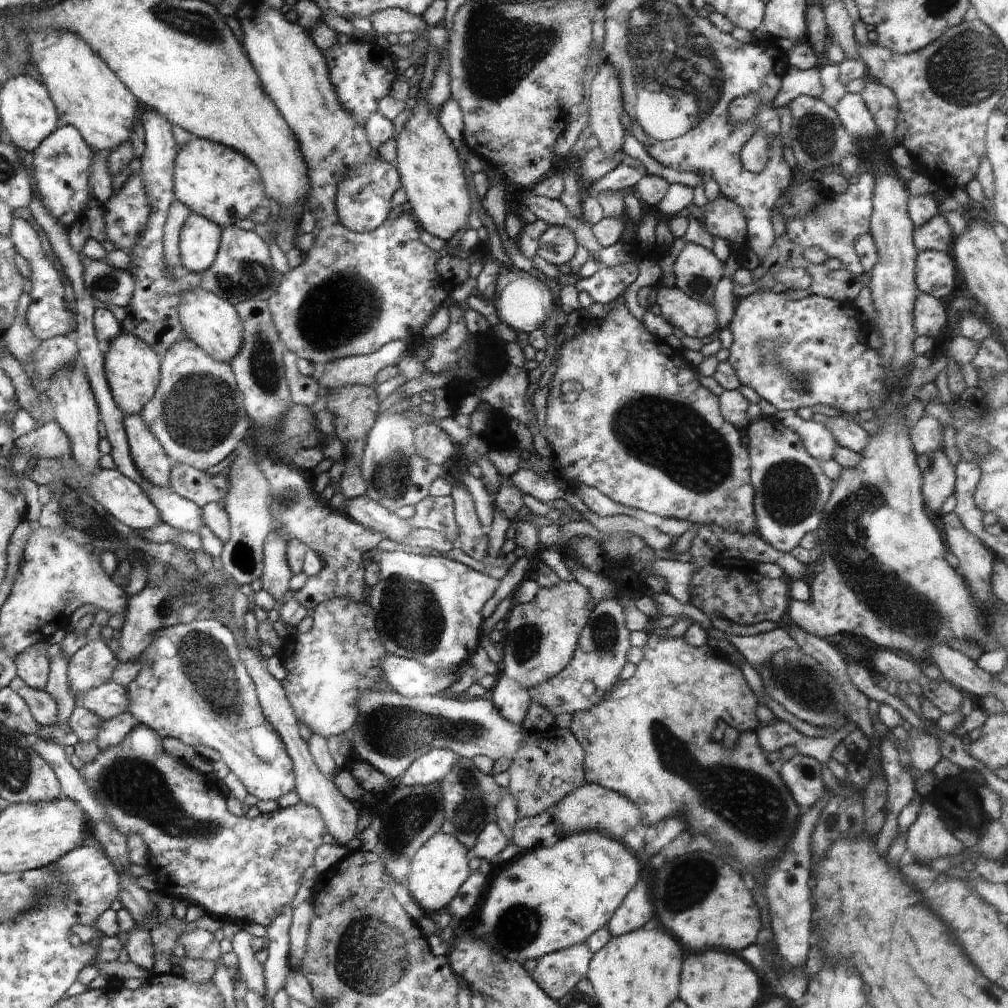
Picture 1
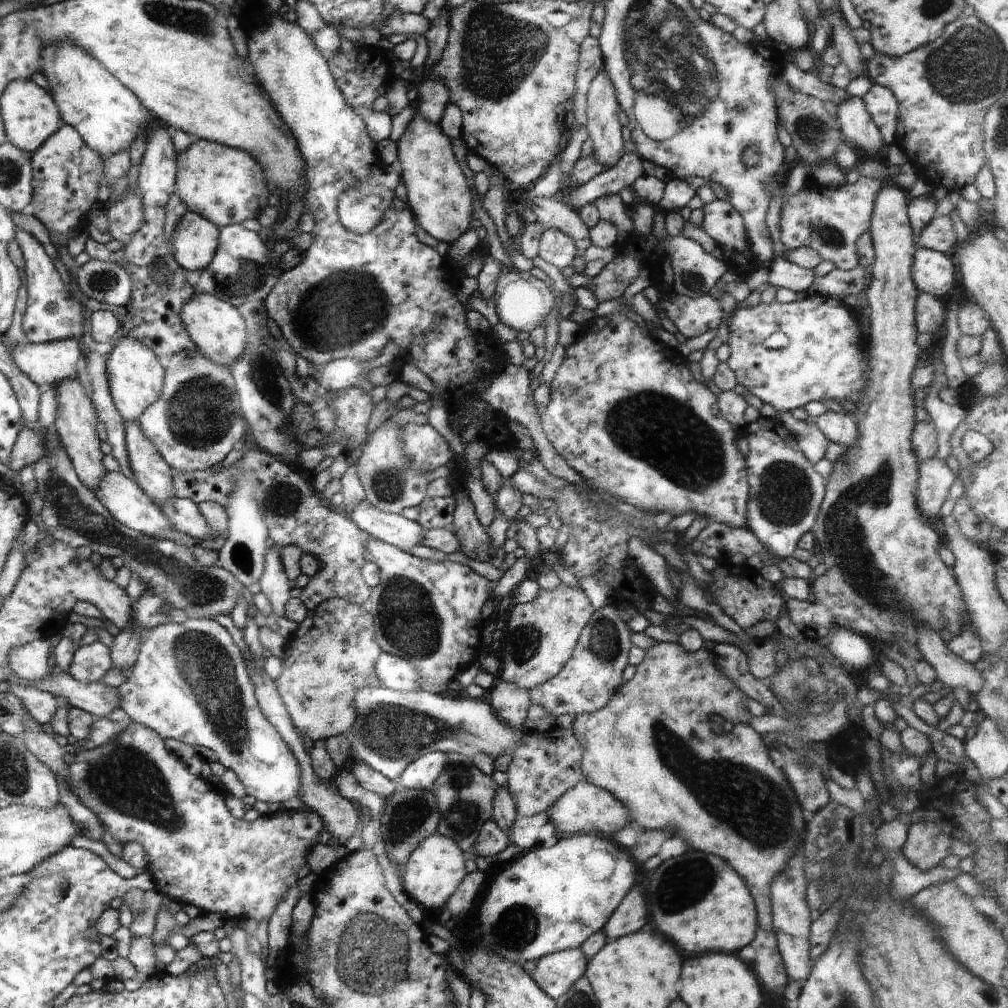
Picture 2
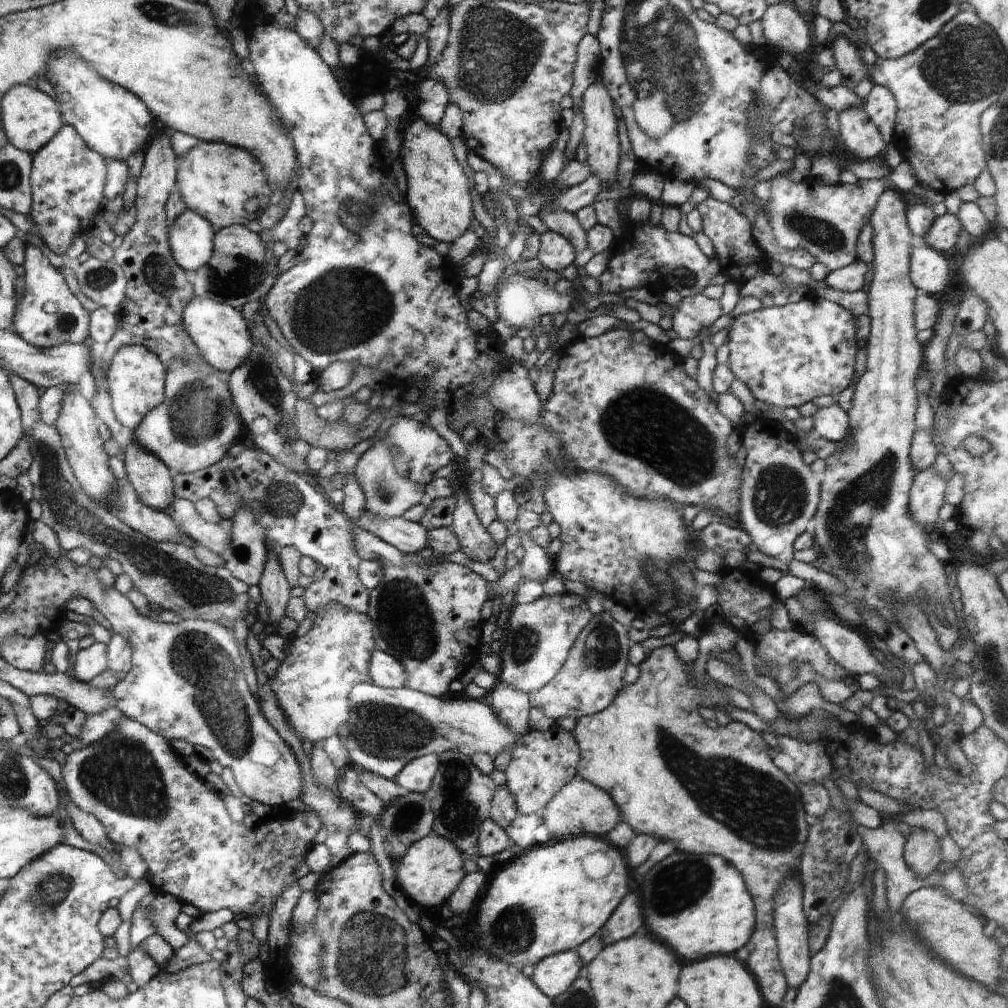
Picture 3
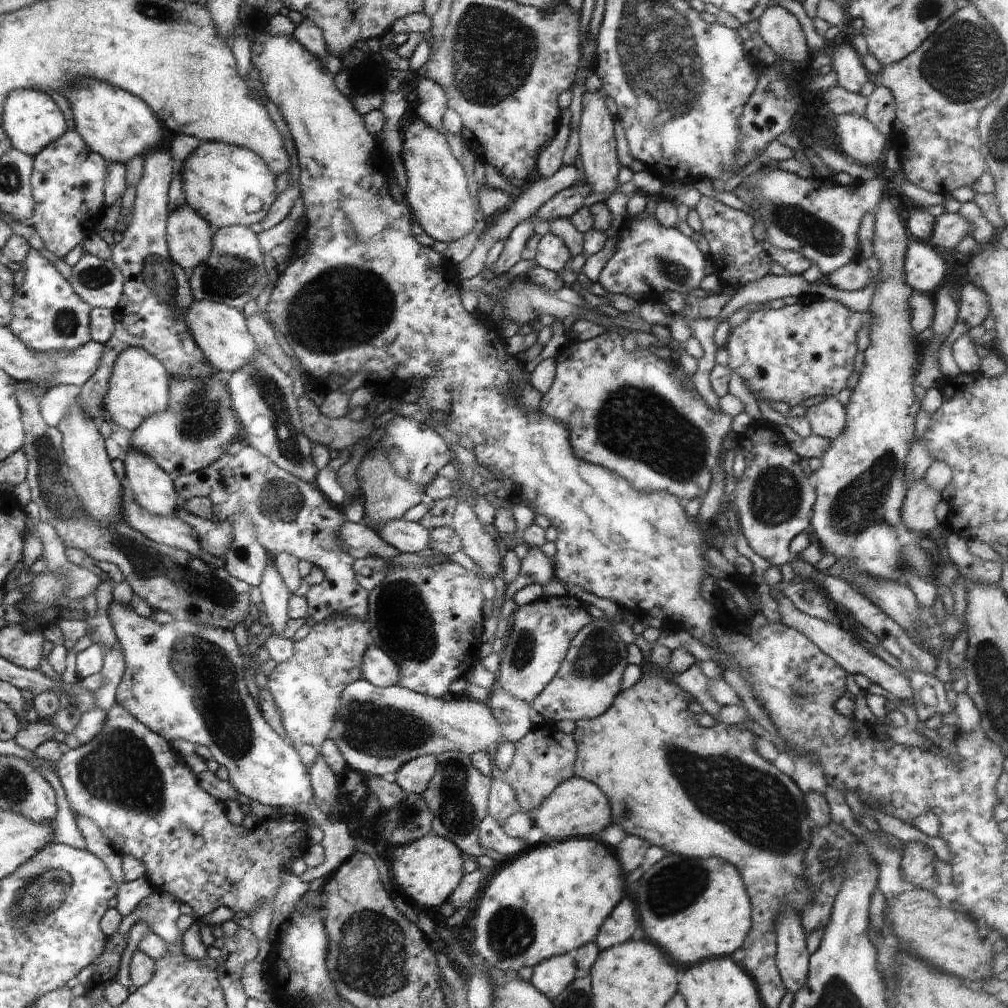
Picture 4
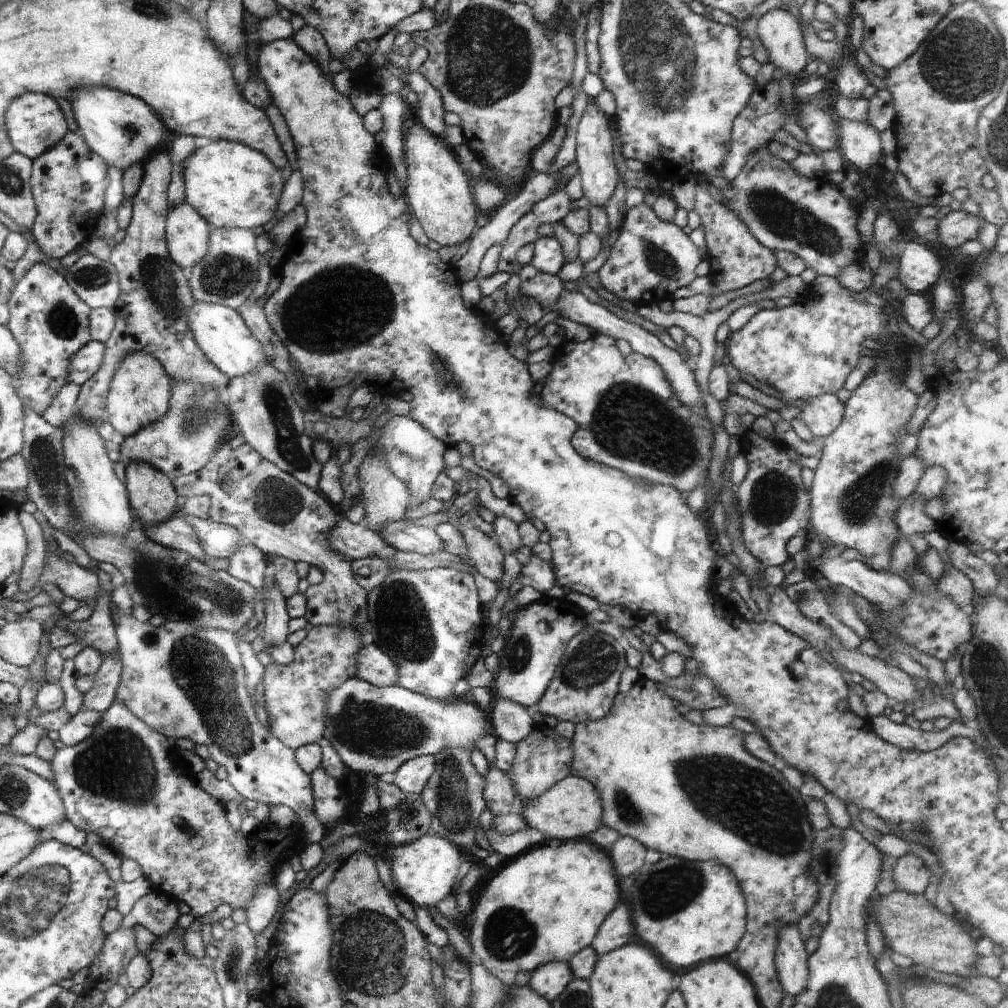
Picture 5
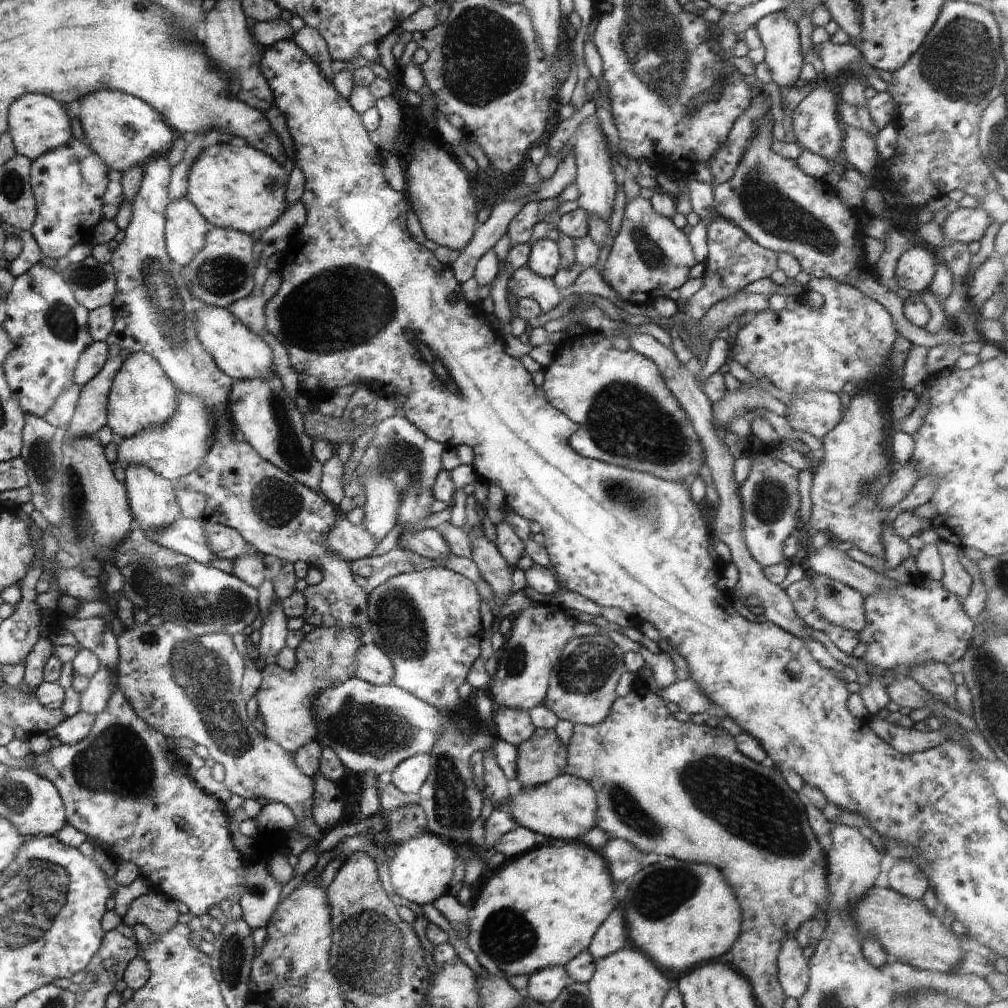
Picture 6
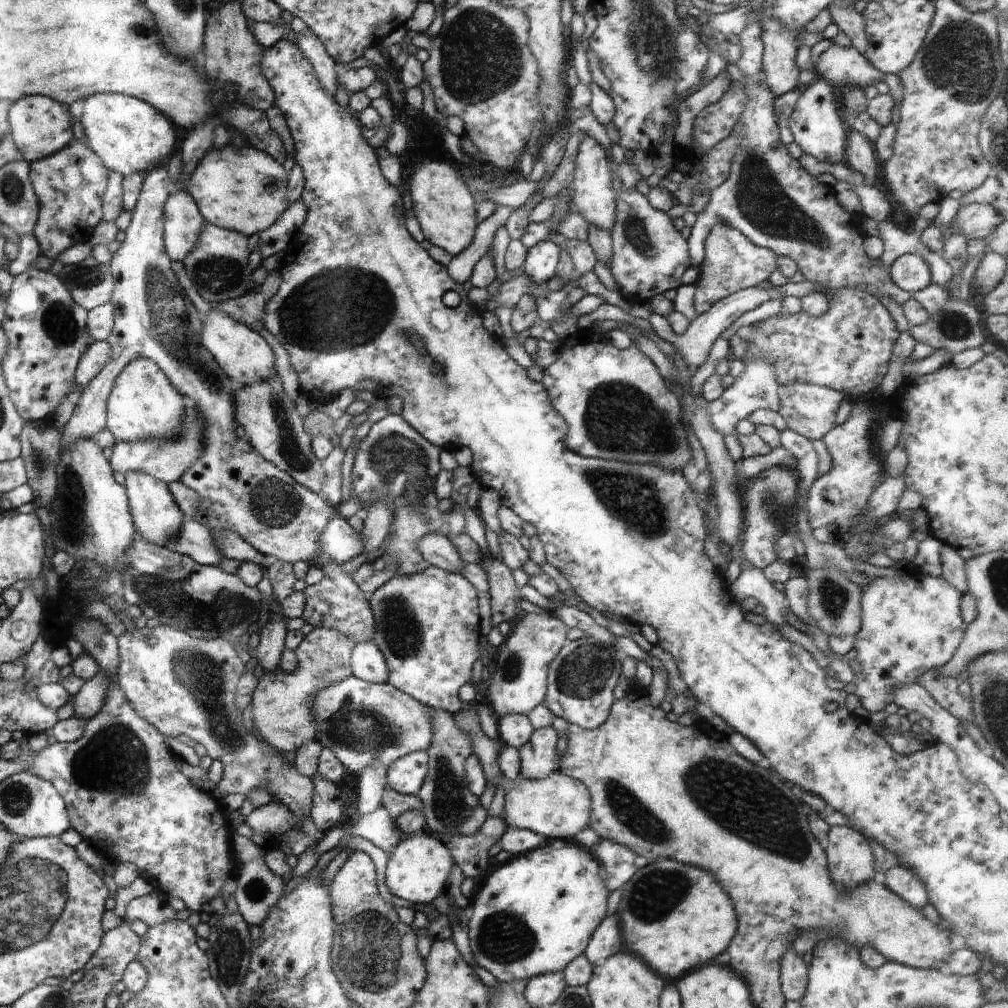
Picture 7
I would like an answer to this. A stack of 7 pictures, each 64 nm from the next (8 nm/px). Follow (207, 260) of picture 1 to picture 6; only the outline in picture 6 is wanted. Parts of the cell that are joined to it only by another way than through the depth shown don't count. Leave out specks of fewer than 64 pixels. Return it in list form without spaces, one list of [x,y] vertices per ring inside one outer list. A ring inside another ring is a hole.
[[[188,198],[171,200],[165,212],[165,242],[168,256],[181,267],[204,248],[206,235],[213,227]]]

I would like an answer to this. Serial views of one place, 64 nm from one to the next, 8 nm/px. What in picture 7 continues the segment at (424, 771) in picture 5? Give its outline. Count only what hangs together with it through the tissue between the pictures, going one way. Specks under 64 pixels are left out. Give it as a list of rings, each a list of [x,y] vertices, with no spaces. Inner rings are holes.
[[[416,751],[402,756],[386,771],[388,788],[404,795],[416,795],[428,770],[427,751]]]

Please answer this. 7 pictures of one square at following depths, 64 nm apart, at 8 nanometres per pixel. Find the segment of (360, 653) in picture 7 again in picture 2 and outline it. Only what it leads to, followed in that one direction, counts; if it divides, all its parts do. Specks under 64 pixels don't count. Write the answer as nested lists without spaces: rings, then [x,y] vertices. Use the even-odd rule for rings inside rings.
[[[382,652],[375,663],[376,683],[396,691],[419,691],[416,670],[401,657]]]

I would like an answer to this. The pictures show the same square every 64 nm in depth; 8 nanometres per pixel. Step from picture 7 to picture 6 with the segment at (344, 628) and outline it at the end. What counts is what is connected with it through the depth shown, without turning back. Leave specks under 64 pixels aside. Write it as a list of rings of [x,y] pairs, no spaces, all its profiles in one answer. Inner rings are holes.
[[[166,154],[151,159],[143,167],[143,173],[140,190],[132,202],[133,215],[125,229],[125,237],[111,253],[110,263],[117,276],[117,296],[114,297],[111,304],[114,313],[113,329],[105,340],[108,345],[108,360],[102,370],[81,387],[71,422],[66,427],[67,434],[70,436],[88,434],[90,436],[90,434],[96,435],[100,428],[104,428],[108,424],[109,394],[113,386],[113,378],[117,376],[125,361],[132,354],[145,352],[148,356],[152,356],[162,366],[162,370],[177,390],[188,392],[188,394],[192,392],[198,394],[198,398],[202,398],[206,405],[214,407],[215,417],[220,418],[214,428],[214,444],[210,452],[206,454],[204,462],[194,472],[177,479],[174,486],[190,492],[200,492],[206,496],[206,510],[204,510],[201,521],[224,524],[224,526],[234,528],[257,553],[288,560],[291,563],[298,560],[304,561],[310,567],[320,570],[323,574],[322,581],[316,585],[308,585],[302,591],[306,602],[303,618],[307,628],[336,626],[336,628],[352,629],[361,635],[371,626],[368,616],[368,595],[356,584],[353,574],[348,570],[348,563],[329,550],[328,531],[336,522],[334,506],[320,492],[311,491],[303,484],[296,482],[289,474],[282,472],[270,461],[264,460],[250,444],[236,442],[232,438],[232,426],[228,418],[224,416],[224,410],[227,408],[228,394],[236,381],[224,374],[214,364],[210,354],[202,348],[196,336],[196,324],[198,324],[196,312],[184,310],[184,302],[190,302],[193,296],[180,273],[181,266],[168,256],[166,248],[165,212],[171,201],[168,196],[171,166]]]

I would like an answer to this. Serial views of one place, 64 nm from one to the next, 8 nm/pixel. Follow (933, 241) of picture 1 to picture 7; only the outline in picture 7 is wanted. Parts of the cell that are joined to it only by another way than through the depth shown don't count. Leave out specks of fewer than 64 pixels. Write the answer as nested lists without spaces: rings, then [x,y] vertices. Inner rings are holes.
[[[969,204],[960,206],[950,227],[953,234],[964,235],[966,240],[987,240],[991,232],[1004,221],[1004,216],[998,214],[991,204]]]

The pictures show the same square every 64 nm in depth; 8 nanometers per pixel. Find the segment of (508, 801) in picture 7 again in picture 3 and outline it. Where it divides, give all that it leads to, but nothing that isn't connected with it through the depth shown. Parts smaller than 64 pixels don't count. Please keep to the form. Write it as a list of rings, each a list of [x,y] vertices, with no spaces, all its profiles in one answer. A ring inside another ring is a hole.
[[[579,776],[568,782],[539,814],[542,824],[550,830],[554,840],[586,835],[604,838],[612,828],[622,823],[618,806],[608,792]]]

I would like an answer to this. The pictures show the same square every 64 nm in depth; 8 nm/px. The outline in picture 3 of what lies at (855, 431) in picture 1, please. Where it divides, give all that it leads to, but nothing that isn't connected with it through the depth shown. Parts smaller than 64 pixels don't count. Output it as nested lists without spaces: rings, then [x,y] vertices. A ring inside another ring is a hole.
[[[836,406],[820,407],[814,418],[812,433],[820,438],[842,442],[850,434],[850,422],[847,412]]]

